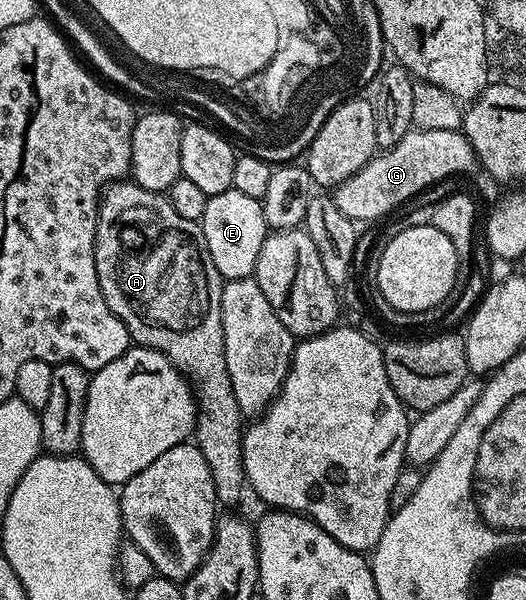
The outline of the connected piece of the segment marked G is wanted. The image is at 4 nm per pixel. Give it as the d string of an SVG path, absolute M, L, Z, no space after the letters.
M413 129L405 133L397 145L380 150L360 171L353 173L353 177L334 188L333 198L345 217L356 221L379 219L390 211L399 211L415 194L421 194L434 183L454 175L466 176L466 171L476 167L475 150L462 130Z

